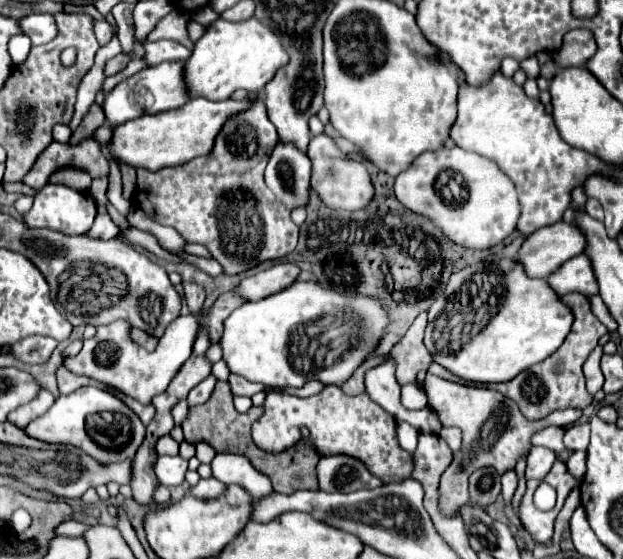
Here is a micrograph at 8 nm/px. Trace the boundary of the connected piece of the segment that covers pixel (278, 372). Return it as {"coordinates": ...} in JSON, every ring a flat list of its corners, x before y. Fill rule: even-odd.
{"coordinates":[[299,280,299,282,293,282,289,288,285,288,283,292,261,298,257,302,245,302,225,320,225,332,221,338,223,360,227,362,233,374,239,374,251,382,263,382,269,386,303,388,309,380,319,380,325,386,331,386,331,384,341,386,371,356,371,350,377,348,375,342,383,338,387,324,389,324,389,314,385,306,379,304,377,298,347,296,319,282],[343,306,353,306,359,318,363,318,363,324,367,324,367,330,371,330,371,338,367,338,367,346,363,346,363,354,359,354,359,358,351,358,347,366,335,366,335,370,311,370,311,374,299,374,299,370,291,366,291,352,287,348,291,346,291,334,297,330,297,326,315,322,315,318,323,318,323,314,335,314,335,310,343,310]]}

